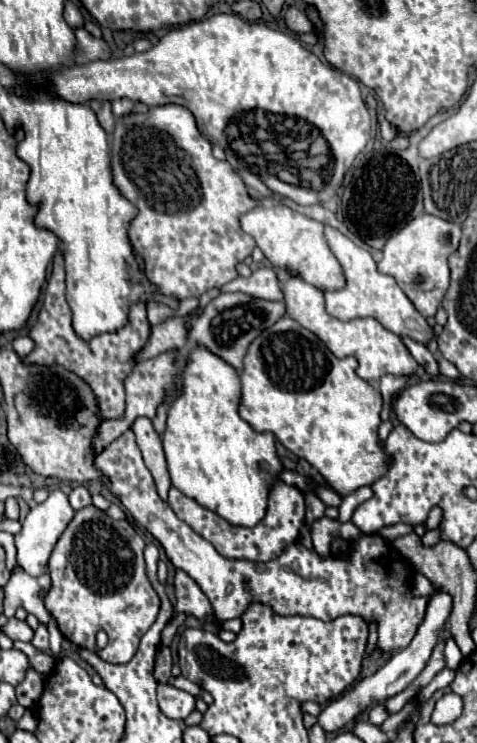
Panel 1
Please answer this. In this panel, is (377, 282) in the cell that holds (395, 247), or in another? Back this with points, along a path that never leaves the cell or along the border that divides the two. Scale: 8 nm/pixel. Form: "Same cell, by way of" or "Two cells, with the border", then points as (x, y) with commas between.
Two cells, with the border (377, 261), (378, 270), (385, 275), (394, 277), (403, 293), (415, 305), (415, 309), (426, 318)

